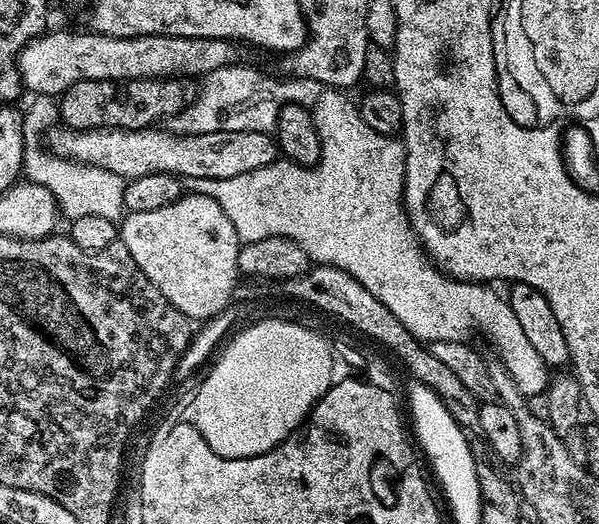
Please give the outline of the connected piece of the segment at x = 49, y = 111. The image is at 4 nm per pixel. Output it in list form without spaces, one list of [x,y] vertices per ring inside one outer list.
[[[39,94],[32,97],[33,101],[25,109],[22,122],[22,134],[25,140],[25,152],[23,153],[23,171],[24,177],[38,186],[45,187],[54,196],[56,205],[60,213],[67,214],[71,206],[84,205],[85,198],[79,195],[79,189],[84,189],[85,178],[83,174],[90,173],[91,168],[87,163],[69,161],[65,158],[59,158],[46,150],[44,138],[48,129],[58,117],[58,103],[52,95]]]

